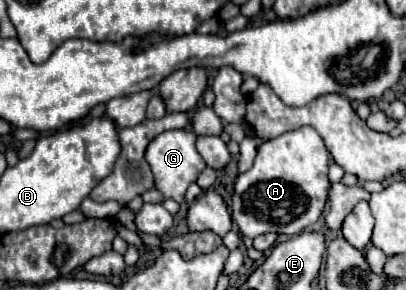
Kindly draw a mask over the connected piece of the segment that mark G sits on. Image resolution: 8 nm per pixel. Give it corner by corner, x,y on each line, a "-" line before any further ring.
176,129
176,131
164,131
156,139
150,141
146,149
146,161
150,163
150,169
154,173
154,185
164,195
178,203
184,201
184,193
192,181
198,179
202,169
206,167
204,159
194,147
196,135
190,129

